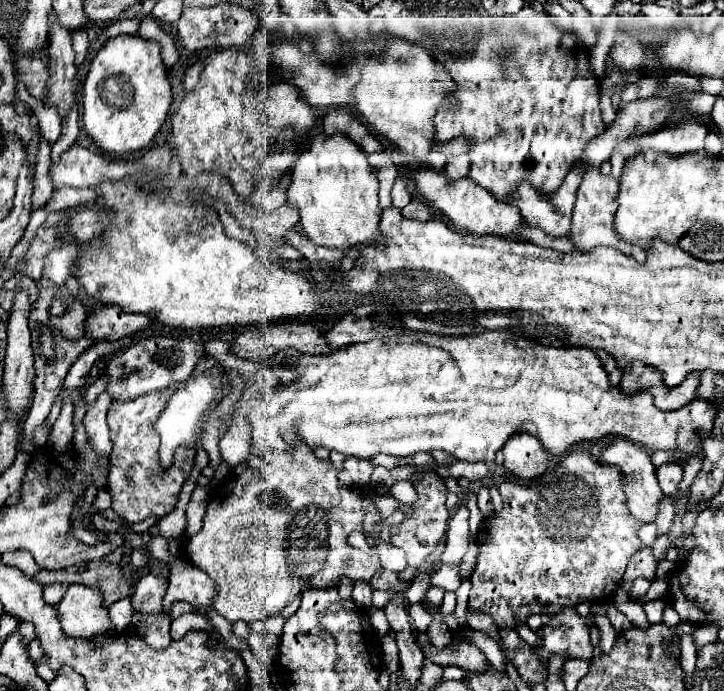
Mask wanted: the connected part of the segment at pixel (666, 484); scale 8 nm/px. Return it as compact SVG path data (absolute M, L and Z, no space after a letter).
M667 462L667 464L663 464L663 466L657 470L659 486L661 486L661 490L663 490L667 496L675 494L681 478L683 478L683 468L677 466L675 462Z

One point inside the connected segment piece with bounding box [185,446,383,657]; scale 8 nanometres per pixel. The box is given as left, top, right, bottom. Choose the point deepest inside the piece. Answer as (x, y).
(280, 526)

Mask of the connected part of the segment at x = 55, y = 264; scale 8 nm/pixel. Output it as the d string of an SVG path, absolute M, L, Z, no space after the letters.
M63 246L63 248L53 248L45 256L45 266L43 266L43 278L49 278L53 284L63 286L65 280L73 274L73 262L77 258L77 248L75 246Z

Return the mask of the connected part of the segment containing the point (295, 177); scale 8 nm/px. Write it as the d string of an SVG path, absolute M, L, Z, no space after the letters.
M321 126L311 130L311 134L311 144L301 150L287 190L287 204L299 208L307 238L335 250L379 242L379 180L375 168L367 162L367 154L343 134L323 136Z

